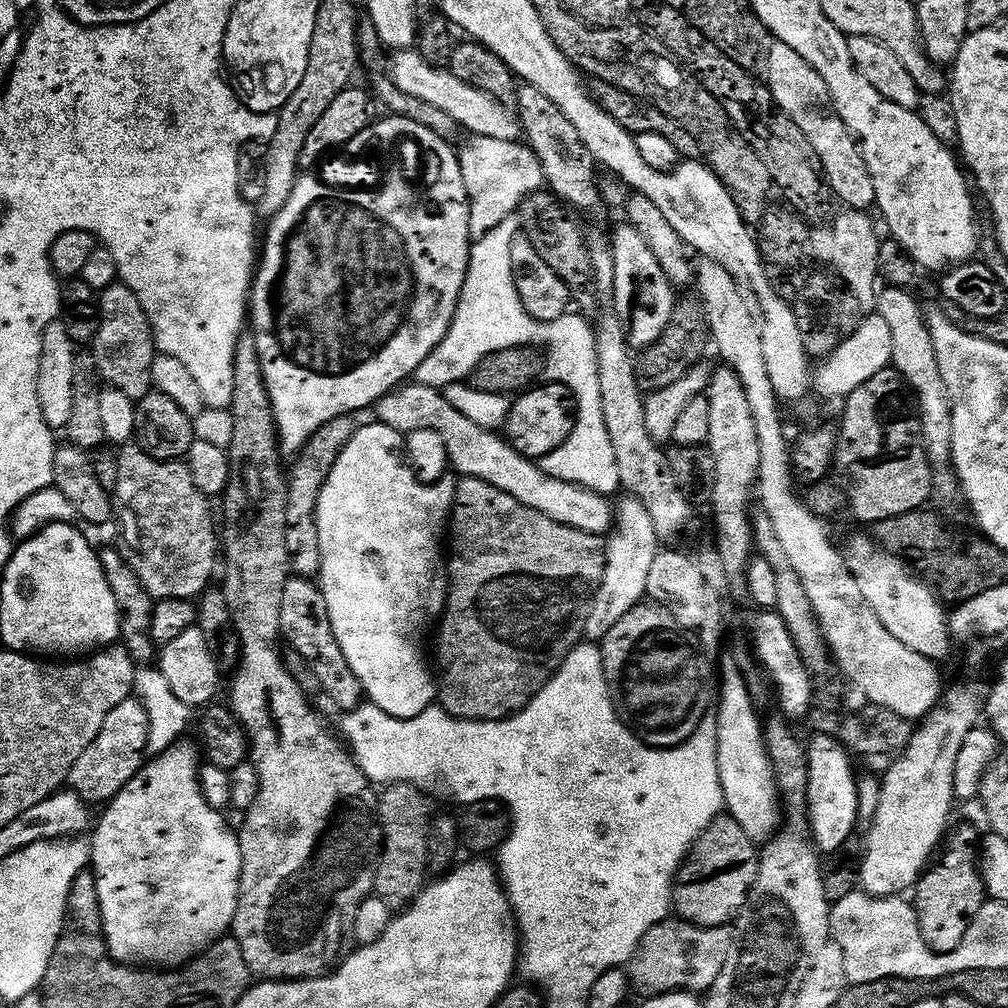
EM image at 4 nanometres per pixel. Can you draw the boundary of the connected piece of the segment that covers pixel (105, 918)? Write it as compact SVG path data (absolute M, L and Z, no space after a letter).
M185 742L177 743L175 746L167 748L166 751L159 753L155 758L149 759L147 763L141 767L140 773L137 774L123 789L114 797L111 802L103 809L104 817L100 820L100 825L96 828L96 833L90 836L90 871L96 877L96 889L98 890L98 902L102 910L102 926L104 927L104 944L108 948L108 954L121 966L127 966L137 970L179 970L192 963L197 956L208 951L218 940L223 940L229 935L232 920L236 916L238 910L238 898L240 897L240 879L242 878L242 850L240 849L240 838L235 831L228 829L228 824L223 819L221 813L216 812L207 804L201 788L201 769L202 756L201 753L195 752L190 745Z

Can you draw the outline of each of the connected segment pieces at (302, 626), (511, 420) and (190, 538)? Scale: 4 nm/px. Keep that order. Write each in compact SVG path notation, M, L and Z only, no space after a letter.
M289 579L282 594L280 631L286 644L288 640L289 646L312 667L321 690L341 708L341 713L351 714L361 707L365 699L364 687L358 682L354 670L350 670L346 654L342 654L342 646L338 646L338 638L334 638L334 626L330 622L324 596L309 579Z
M551 382L533 387L523 393L509 407L506 421L506 439L521 456L527 456L533 462L540 462L545 456L551 456L576 431L576 401L568 388Z
M124 446L119 452L114 516L118 524L120 520L124 561L153 601L195 601L209 591L208 583L218 572L218 524L212 521L209 497L194 486L187 463L169 467L147 456L139 446Z

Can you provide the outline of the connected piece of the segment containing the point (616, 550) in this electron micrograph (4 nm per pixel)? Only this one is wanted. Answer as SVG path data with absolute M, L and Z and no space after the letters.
M643 510L637 511L636 520L626 521L620 536L615 536L607 541L609 549L607 548L606 552L604 581L600 592L592 602L592 613L588 616L584 627L585 637L592 642L603 641L604 637L614 630L614 626L618 626L618 622L622 622L622 618L630 614L630 610L645 599L648 590L646 586L648 567L658 555L658 549L661 547L659 544L662 544L661 537L657 536L654 530L650 514L646 514Z

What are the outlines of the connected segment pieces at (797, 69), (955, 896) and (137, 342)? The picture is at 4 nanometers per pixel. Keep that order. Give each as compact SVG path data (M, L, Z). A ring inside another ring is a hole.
M776 42L770 50L766 83L774 94L777 106L795 122L802 134L806 134L806 138L810 138L810 146L818 150L818 158L822 158L822 170L832 188L833 197L841 200L845 209L871 209L876 202L874 178L870 178L870 170L856 137L832 105L832 95L826 82L822 82L822 74L818 74L818 70L814 70L814 66L810 66L802 54Z
M972 826L954 832L951 833L952 845L949 846L948 853L925 871L914 889L914 907L921 937L929 950L938 955L948 955L958 950L966 937L966 930L986 901L986 889L978 863L978 848L977 845L972 845L978 840L978 833Z
M119 282L99 293L100 329L90 345L91 359L99 379L109 388L116 388L126 398L139 402L153 391L152 367L158 355L156 339L152 337L152 323L142 310L134 290Z

